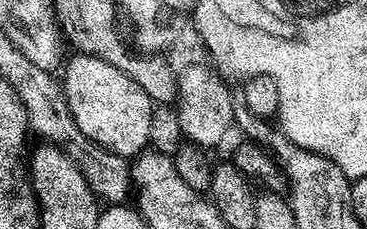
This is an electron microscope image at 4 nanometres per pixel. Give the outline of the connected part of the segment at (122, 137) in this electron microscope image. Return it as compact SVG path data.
M83 54L73 57L72 61L68 60L63 65L62 87L78 130L82 130L82 134L86 134L86 138L99 148L116 156L140 156L149 147L150 114L154 107L146 90L138 87L125 72L118 70L118 66L102 62L102 58Z

